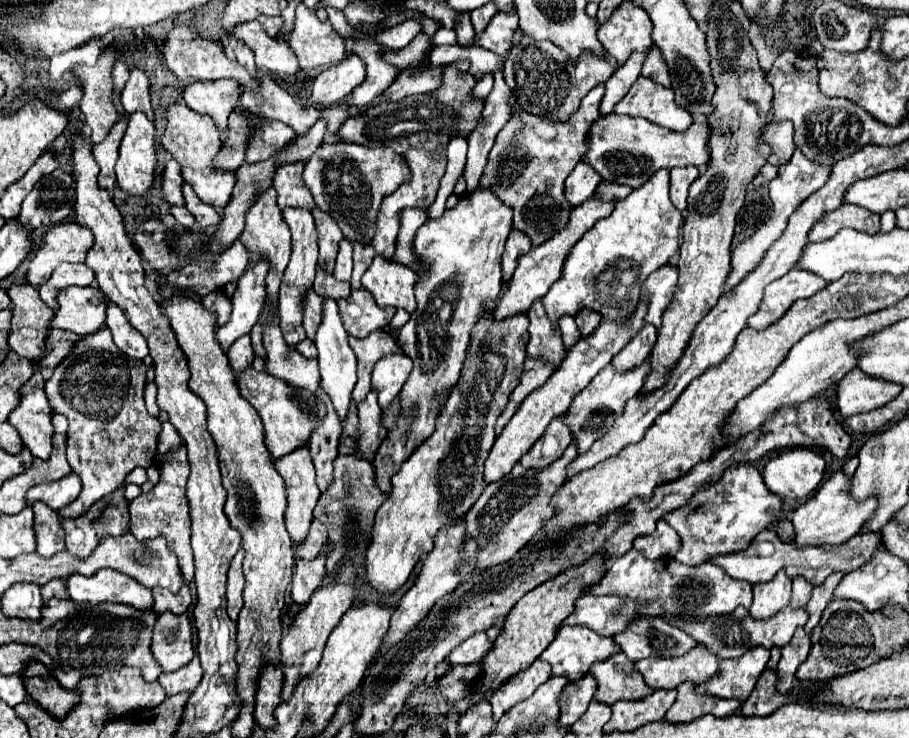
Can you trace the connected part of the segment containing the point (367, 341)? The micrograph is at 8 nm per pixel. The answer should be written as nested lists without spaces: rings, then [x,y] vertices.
[[[376,330],[366,338],[348,338],[348,342],[358,360],[358,382],[352,390],[352,400],[360,404],[370,392],[370,372],[374,364],[386,354],[400,352],[400,346],[386,330]]]

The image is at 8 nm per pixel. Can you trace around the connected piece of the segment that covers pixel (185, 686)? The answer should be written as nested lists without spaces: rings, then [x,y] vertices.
[[[194,656],[192,662],[188,662],[180,670],[162,672],[158,678],[168,696],[174,696],[178,692],[192,692],[200,684],[200,680],[202,680],[202,668],[198,656]]]

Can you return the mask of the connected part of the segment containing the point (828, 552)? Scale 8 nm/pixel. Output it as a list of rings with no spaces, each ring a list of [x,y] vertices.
[[[764,530],[754,538],[754,542],[750,542],[750,546],[746,550],[740,550],[738,554],[724,554],[710,562],[724,568],[726,574],[730,574],[732,578],[746,580],[750,584],[768,582],[780,568],[784,568],[790,578],[804,576],[810,584],[818,586],[834,572],[848,574],[848,572],[860,568],[872,556],[876,546],[880,546],[880,538],[874,532],[858,532],[856,536],[852,536],[850,540],[842,542],[838,546],[794,546],[794,544],[784,544],[774,530]]]

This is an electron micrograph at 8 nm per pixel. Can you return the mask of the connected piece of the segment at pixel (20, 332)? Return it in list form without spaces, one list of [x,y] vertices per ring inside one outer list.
[[[12,284],[8,288],[12,300],[12,328],[8,334],[10,348],[28,360],[40,358],[44,352],[44,340],[48,334],[48,322],[54,316],[30,284]]]

